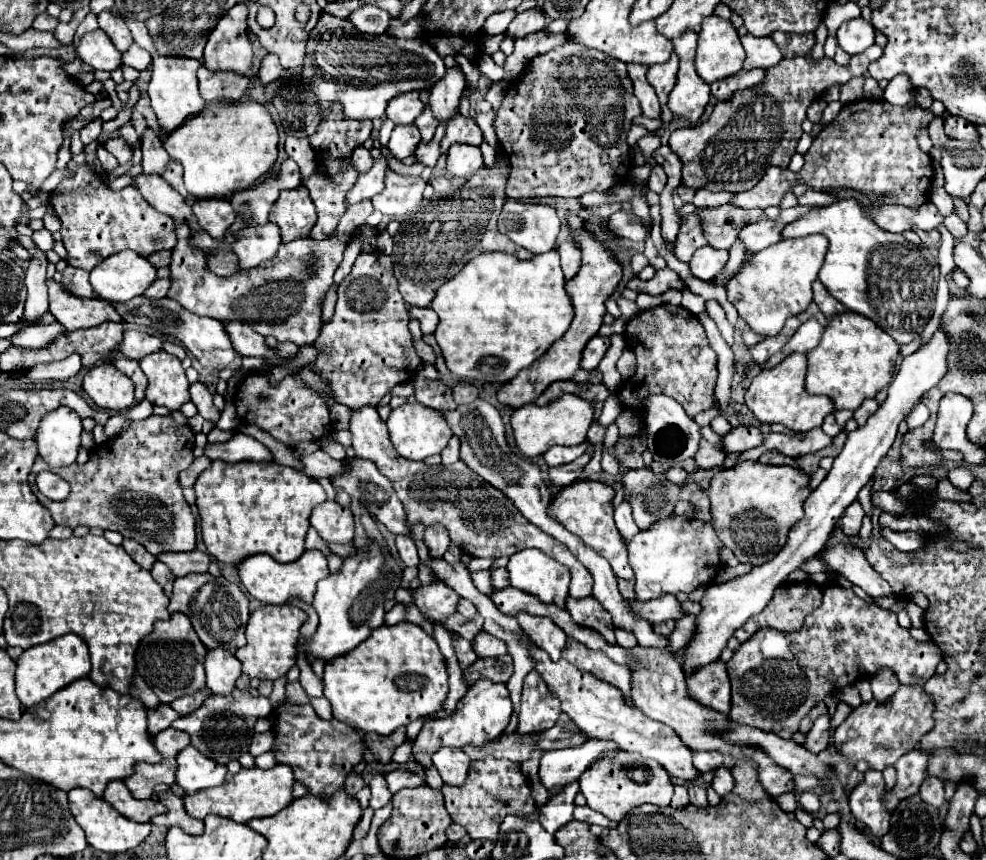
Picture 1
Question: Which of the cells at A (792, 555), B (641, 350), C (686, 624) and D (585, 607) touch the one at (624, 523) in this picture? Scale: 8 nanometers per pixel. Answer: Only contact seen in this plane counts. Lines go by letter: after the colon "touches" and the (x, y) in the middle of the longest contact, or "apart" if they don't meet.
A: apart
B: apart
C: apart
D: apart

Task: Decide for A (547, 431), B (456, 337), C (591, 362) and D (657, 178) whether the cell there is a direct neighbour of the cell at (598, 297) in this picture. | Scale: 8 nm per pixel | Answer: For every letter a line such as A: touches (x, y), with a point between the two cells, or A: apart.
A: touches (524, 404)
B: touches (554, 340)
C: touches (585, 347)
D: apart

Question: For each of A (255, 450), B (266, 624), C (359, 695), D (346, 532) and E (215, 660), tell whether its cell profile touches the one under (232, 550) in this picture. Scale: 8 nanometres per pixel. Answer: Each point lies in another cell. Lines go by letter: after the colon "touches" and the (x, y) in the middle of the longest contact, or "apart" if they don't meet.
A: touches (242, 460)
B: apart
C: apart
D: touches (313, 509)
E: apart

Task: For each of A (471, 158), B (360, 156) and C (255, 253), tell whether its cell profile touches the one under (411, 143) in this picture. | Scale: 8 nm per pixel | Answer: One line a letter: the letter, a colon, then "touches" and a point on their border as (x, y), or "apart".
A: apart
B: apart
C: apart

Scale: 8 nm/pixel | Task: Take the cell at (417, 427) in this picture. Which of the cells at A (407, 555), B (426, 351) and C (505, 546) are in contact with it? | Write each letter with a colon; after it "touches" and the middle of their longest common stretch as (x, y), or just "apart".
A: apart
B: apart
C: touches (397, 450)

